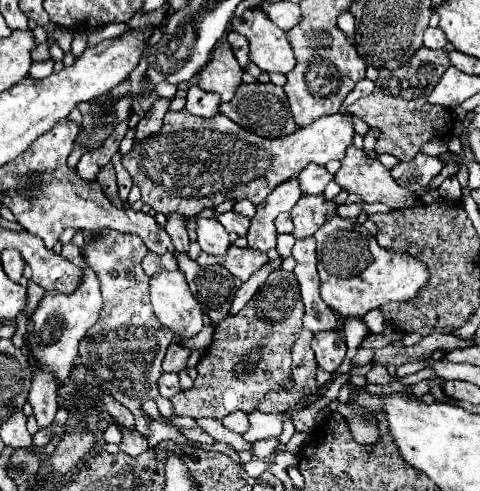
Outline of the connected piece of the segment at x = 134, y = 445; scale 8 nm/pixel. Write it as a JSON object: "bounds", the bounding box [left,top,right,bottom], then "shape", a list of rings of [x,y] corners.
{"bounds":[117,425,149,457],"shape":[[[117,425],[117,429],[121,431],[123,439],[119,443],[119,449],[131,457],[137,457],[139,453],[143,453],[149,445],[147,445],[147,439],[139,433],[139,431],[127,431],[123,425]]]}

